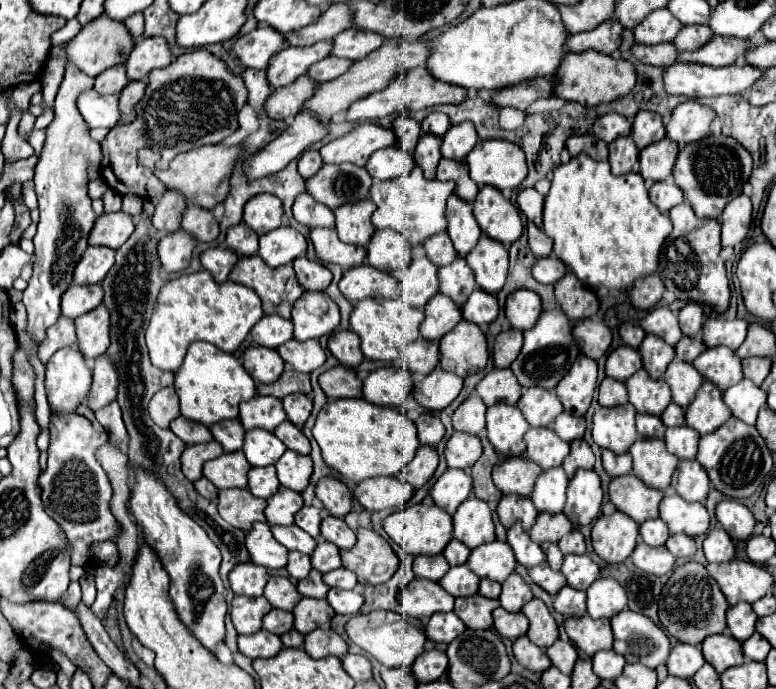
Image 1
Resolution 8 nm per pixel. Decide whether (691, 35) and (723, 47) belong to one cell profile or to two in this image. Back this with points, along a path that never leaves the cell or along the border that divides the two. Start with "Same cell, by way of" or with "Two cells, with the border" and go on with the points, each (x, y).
Two cells, with the border (679, 52), (695, 52), (695, 49), (702, 48), (702, 46), (705, 45), (707, 41), (710, 41), (711, 37), (714, 37), (715, 35)

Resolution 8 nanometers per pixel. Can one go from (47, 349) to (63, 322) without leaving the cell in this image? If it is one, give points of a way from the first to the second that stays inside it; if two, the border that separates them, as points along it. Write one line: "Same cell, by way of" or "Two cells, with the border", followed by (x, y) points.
Same cell, by way of (63, 340)

